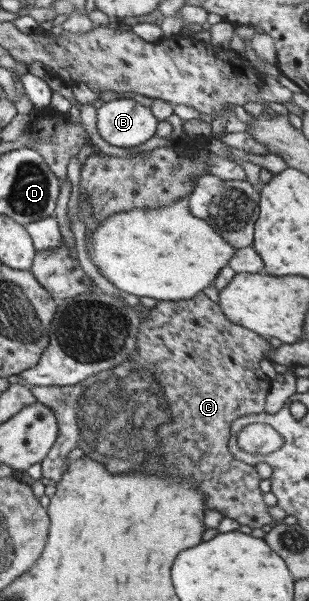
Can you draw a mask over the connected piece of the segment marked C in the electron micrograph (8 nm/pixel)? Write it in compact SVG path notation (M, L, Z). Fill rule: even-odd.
M195 293L195 297L190 297L186 300L175 300L172 303L157 303L155 307L152 307L148 311L148 315L138 325L138 335L134 339L135 353L132 353L127 358L127 361L120 362L116 367L106 369L102 372L92 374L88 378L84 378L82 382L78 382L74 385L67 386L46 386L36 387L36 385L30 385L32 396L40 403L44 403L48 410L51 410L53 417L55 418L58 434L52 444L52 447L48 450L44 459L40 462L41 477L46 477L50 481L60 481L62 474L66 471L66 457L72 449L80 449L80 453L83 453L84 457L90 457L92 461L98 461L100 465L104 465L104 469L108 473L178 473L183 476L192 478L195 482L197 490L202 490L206 497L204 502L204 509L216 509L223 518L230 518L238 521L239 525L246 525L251 529L258 529L262 525L268 524L272 518L266 511L267 506L263 502L262 491L258 487L260 477L256 473L256 469L250 464L245 464L243 461L237 460L229 453L226 443L229 438L229 425L232 425L238 417L245 417L246 414L256 414L264 410L264 397L268 393L269 382L271 381L264 375L258 366L260 359L268 360L269 354L274 350L274 347L267 343L267 339L254 332L240 327L240 325L234 325L232 322L228 322L220 312L216 303L213 303L210 299L204 295L204 293ZM186 335L195 335L194 343L190 347L192 353L186 351L184 347L184 337Z

